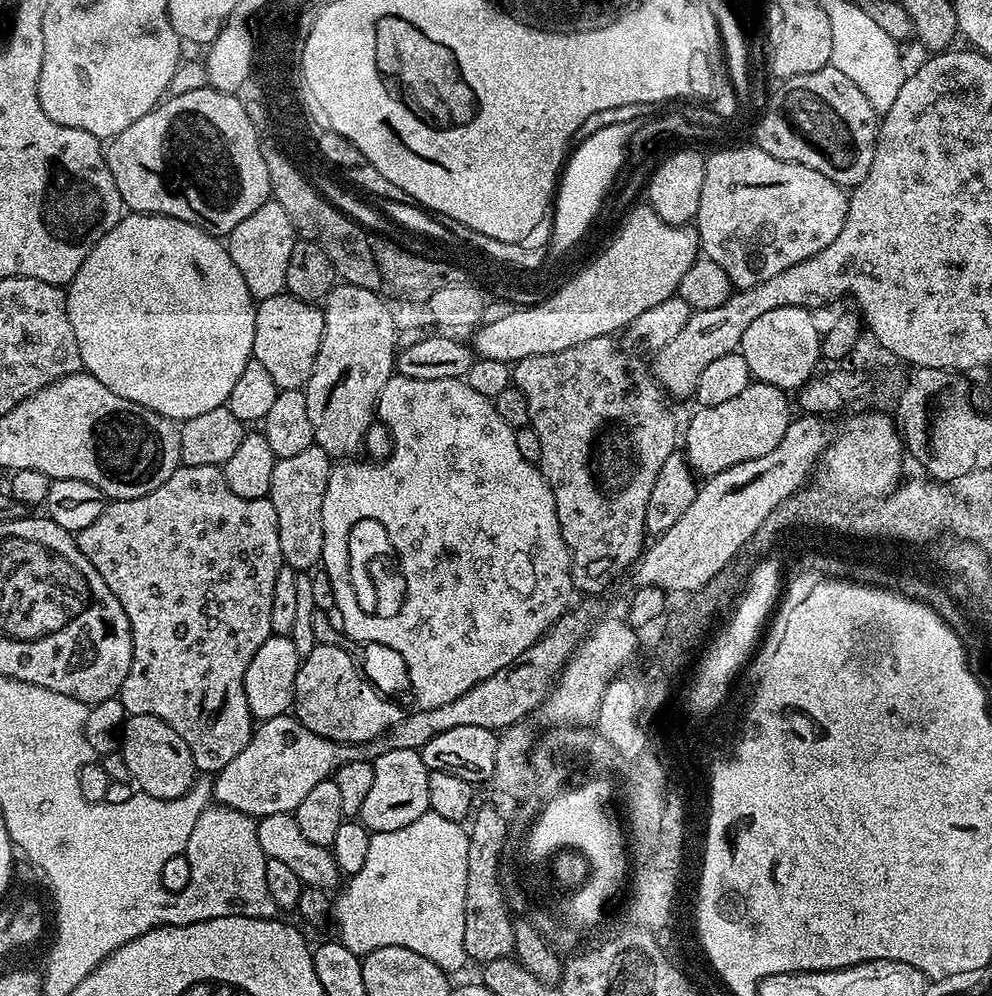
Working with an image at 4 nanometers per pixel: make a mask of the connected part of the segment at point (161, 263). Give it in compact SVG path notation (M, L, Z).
M129 211L125 214L118 226L107 232L96 243L94 250L86 254L86 262L78 266L78 274L74 274L74 278L66 285L66 314L70 318L70 326L74 326L74 338L78 338L78 354L83 371L98 378L98 382L102 382L106 390L114 390L118 398L126 398L177 422L198 418L198 414L207 414L209 410L225 407L230 398L230 390L234 390L242 370L246 370L246 362L254 359L252 347L256 304L250 290L246 290L246 281L243 280L242 274L238 274L238 266L234 266L227 247L217 237L178 218L149 212Z

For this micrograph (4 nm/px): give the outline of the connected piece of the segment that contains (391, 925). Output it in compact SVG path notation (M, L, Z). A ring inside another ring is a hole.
M430 810L426 814L422 814L422 818L414 818L414 822L410 822L410 826L402 826L402 830L372 833L370 851L366 853L366 862L362 866L362 870L358 870L358 874L347 877L346 883L343 885L344 893L334 900L334 920L336 916L336 928L340 931L339 943L357 954L367 954L382 946L406 946L406 950L414 950L414 954L422 954L441 966L447 965L447 960L461 959L464 951L464 941L461 939L462 902L464 901L463 866L464 836L458 835L454 821L442 818L434 811Z

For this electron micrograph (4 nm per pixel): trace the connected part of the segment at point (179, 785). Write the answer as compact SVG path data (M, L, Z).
M142 714L141 716L128 716L125 719L124 727L120 733L120 742L118 750L124 756L126 766L130 770L132 780L138 785L139 791L146 796L154 798L162 798L163 800L173 800L174 798L182 798L192 785L198 779L197 769L192 763L192 755L190 754L190 746L186 746L186 742L182 742L182 738L178 738L178 730L174 730L166 722L162 722L162 718L154 718L150 714Z

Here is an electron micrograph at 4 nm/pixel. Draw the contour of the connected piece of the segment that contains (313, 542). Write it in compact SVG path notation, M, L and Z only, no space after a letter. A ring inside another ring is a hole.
M315 446L302 450L302 454L294 454L294 458L277 460L274 466L267 499L274 506L274 514L278 514L278 542L282 545L282 561L287 567L312 570L320 564L322 498L326 498L326 482L333 467L326 450Z

